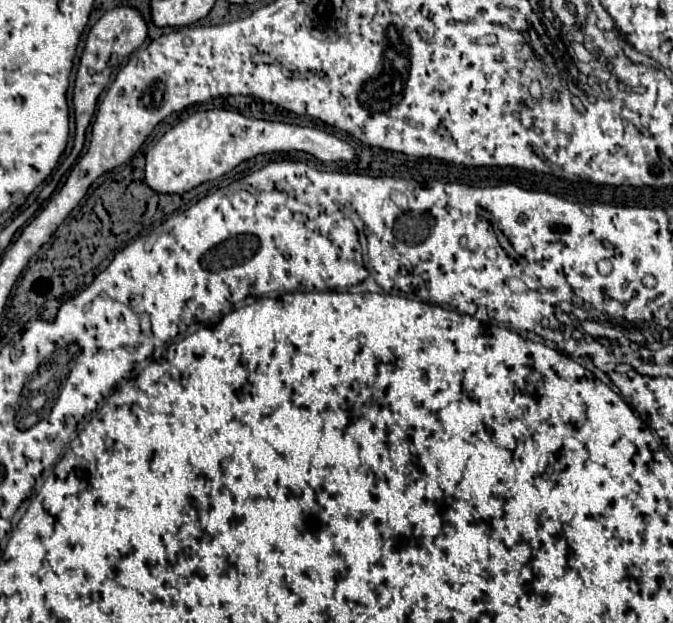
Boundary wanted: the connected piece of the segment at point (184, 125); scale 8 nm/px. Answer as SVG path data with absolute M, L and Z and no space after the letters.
M214 108L192 114L190 120L176 124L158 140L158 144L146 154L146 182L160 194L182 194L200 186L202 182L230 172L240 162L250 160L258 154L288 150L308 152L322 162L358 160L354 148L348 142L328 132L284 122L252 120L233 109Z

